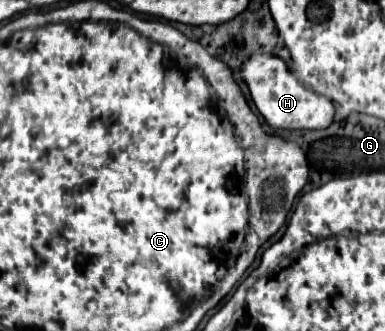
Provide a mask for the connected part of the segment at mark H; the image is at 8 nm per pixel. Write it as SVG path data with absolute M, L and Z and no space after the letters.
M264 52L254 54L244 64L242 78L246 80L246 84L250 88L256 108L260 110L260 114L266 118L266 122L270 126L292 128L292 130L300 130L300 128L318 130L318 128L326 128L332 124L332 118L334 118L332 102L312 90L306 90L280 58L276 58L272 54L264 54Z

